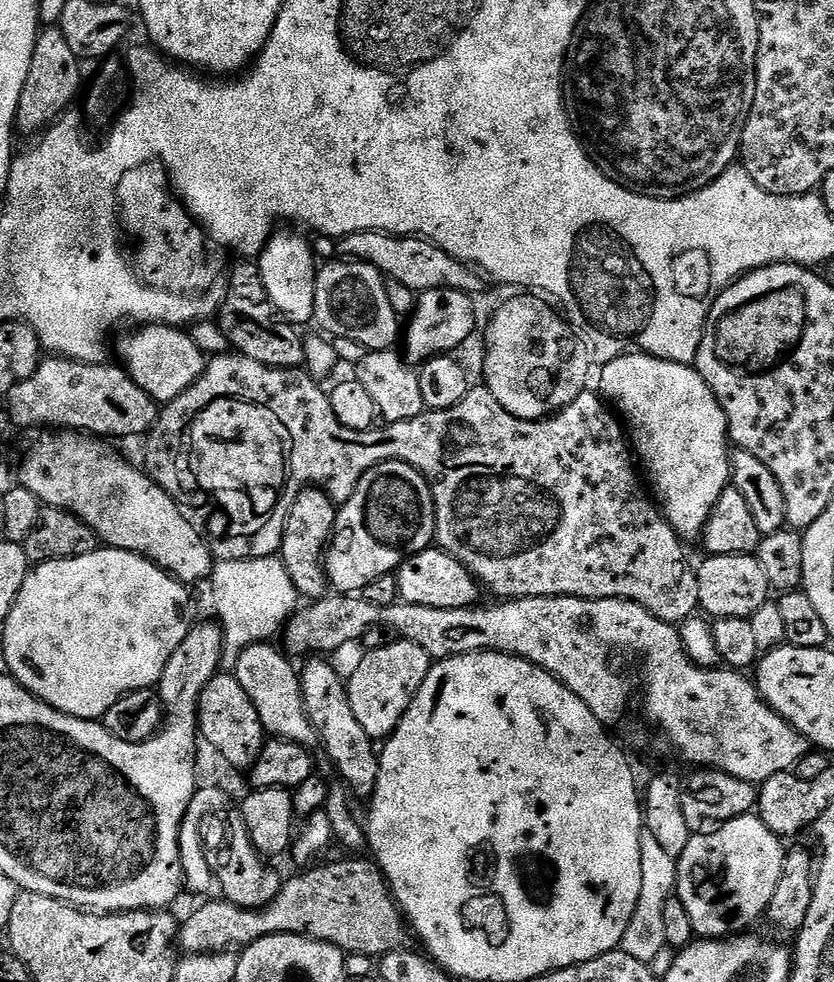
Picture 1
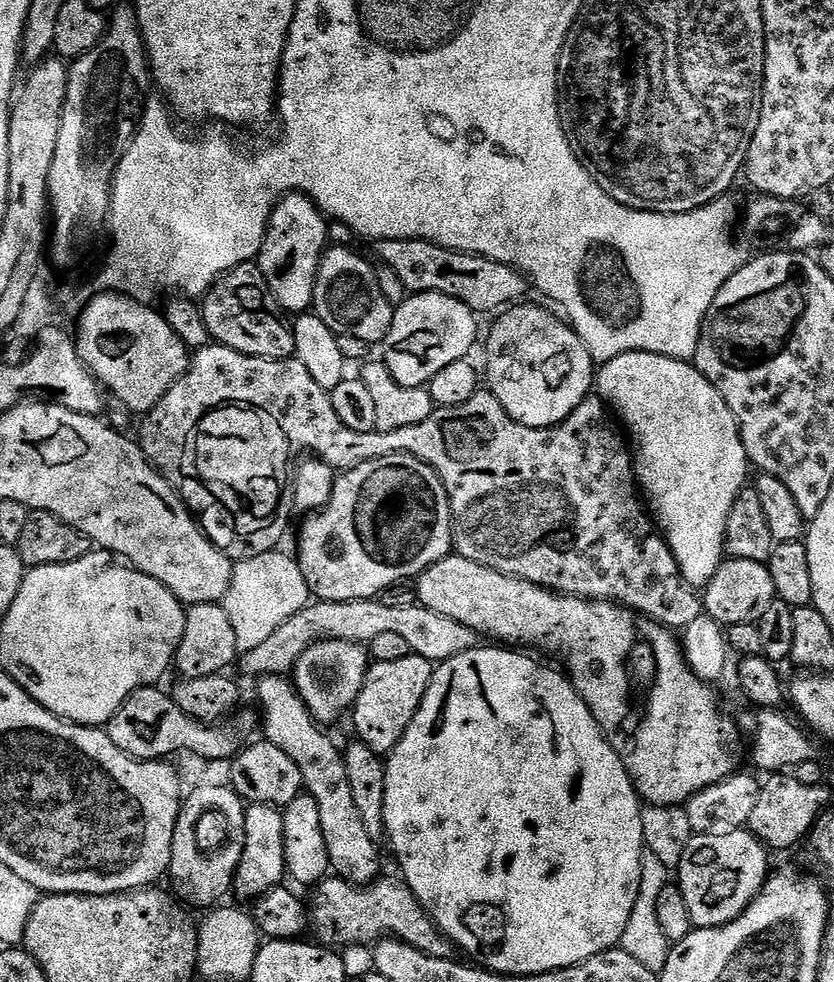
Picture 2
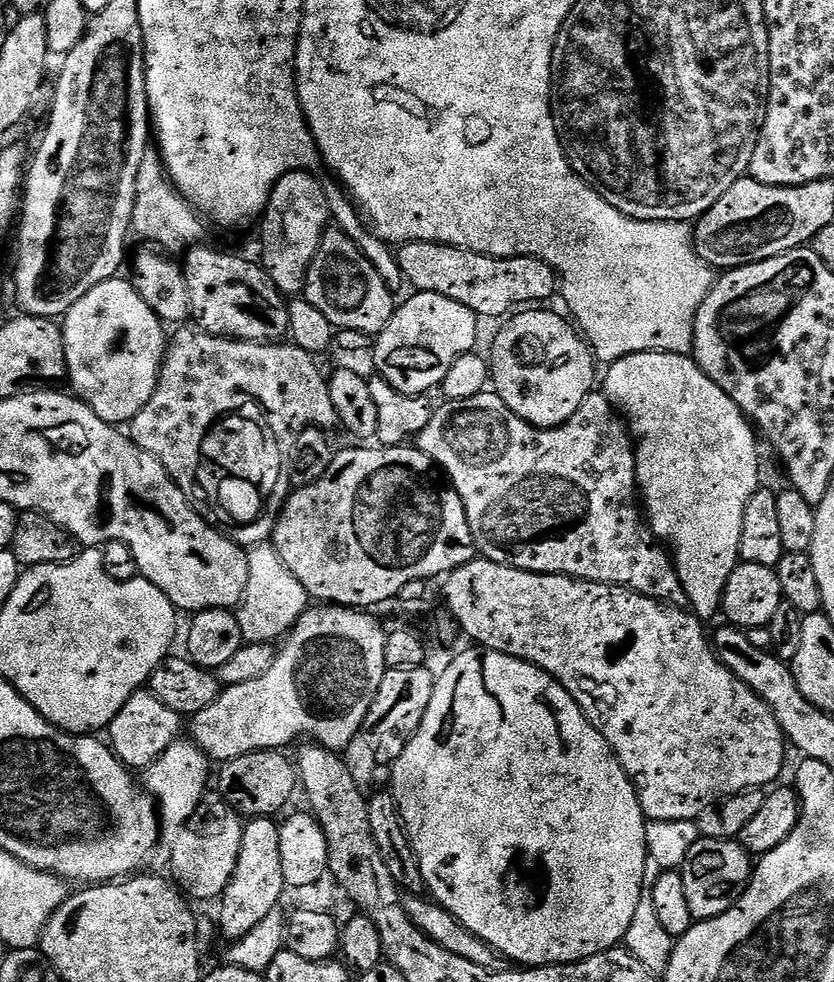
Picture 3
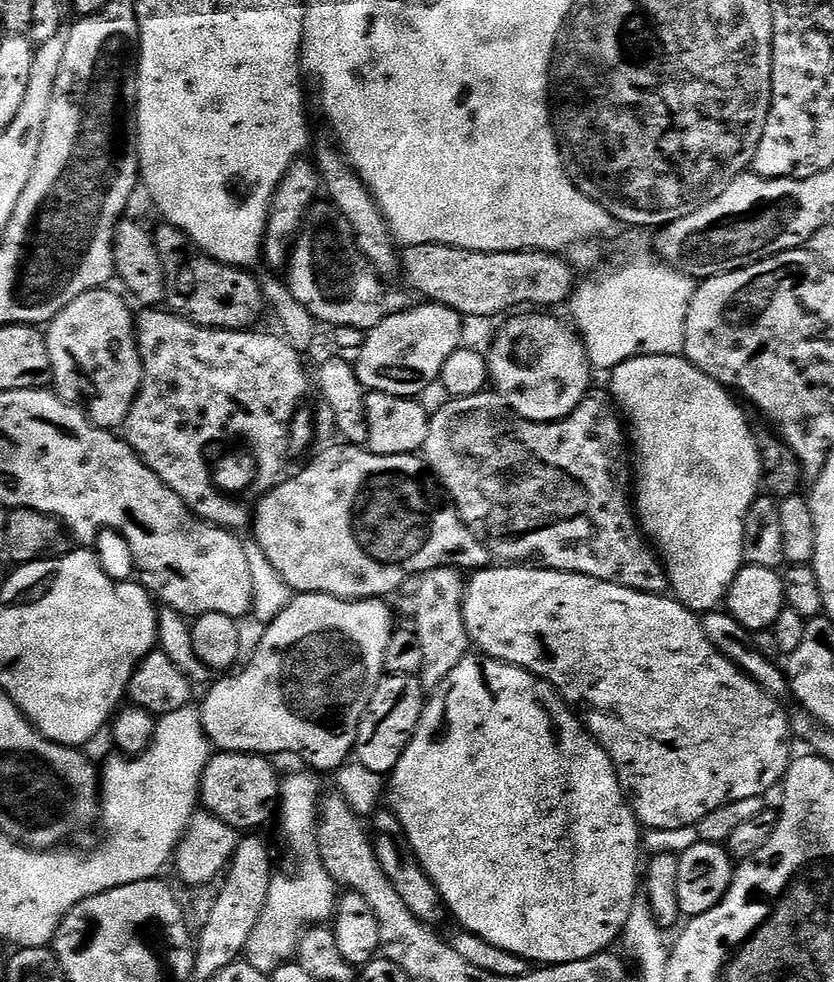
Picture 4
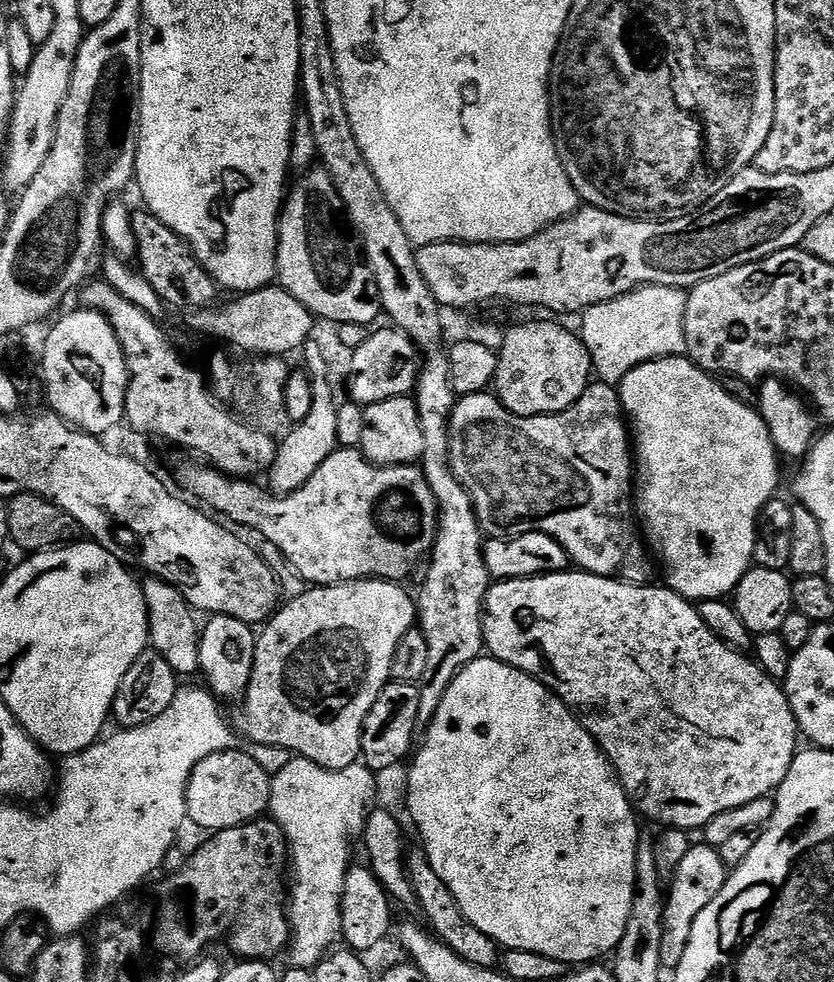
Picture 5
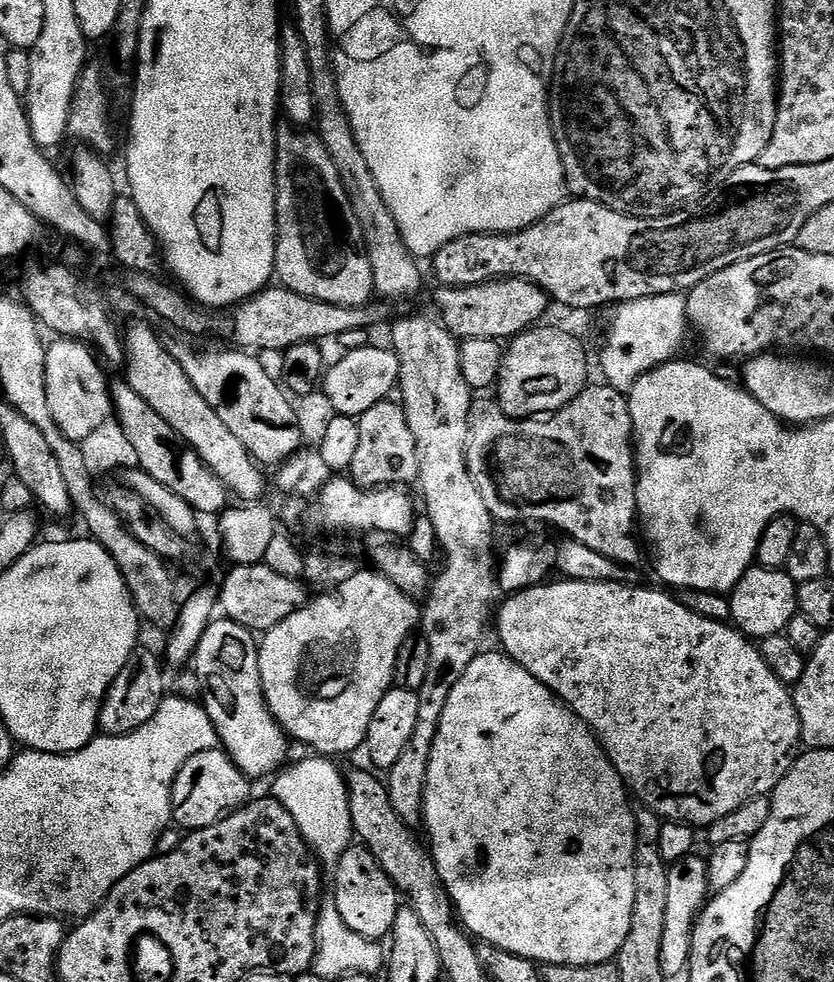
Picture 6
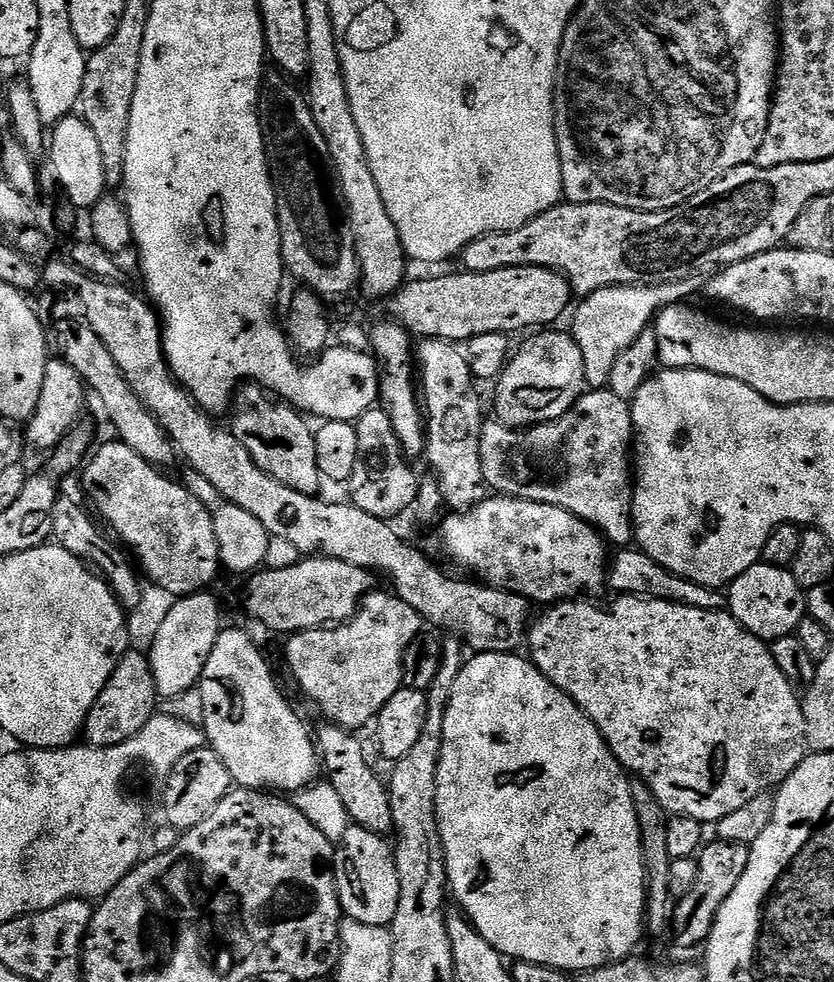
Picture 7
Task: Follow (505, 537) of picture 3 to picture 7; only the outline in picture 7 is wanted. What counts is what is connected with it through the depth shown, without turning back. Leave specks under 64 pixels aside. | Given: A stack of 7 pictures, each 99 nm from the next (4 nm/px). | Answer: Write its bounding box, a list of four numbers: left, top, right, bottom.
[480,388,634,546]

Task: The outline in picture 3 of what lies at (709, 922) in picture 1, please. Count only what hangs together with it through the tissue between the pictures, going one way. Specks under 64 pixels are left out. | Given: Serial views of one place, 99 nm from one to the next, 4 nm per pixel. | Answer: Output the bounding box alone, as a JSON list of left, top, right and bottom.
[682,838,754,921]

